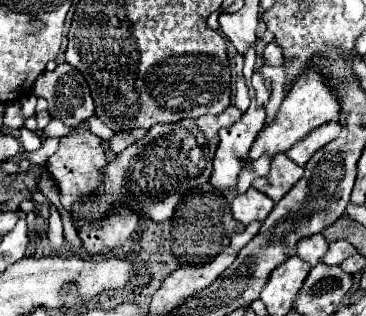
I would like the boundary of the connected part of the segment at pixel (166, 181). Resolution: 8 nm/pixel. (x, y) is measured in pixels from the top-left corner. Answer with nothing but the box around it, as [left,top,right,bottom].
[70,104,242,228]

